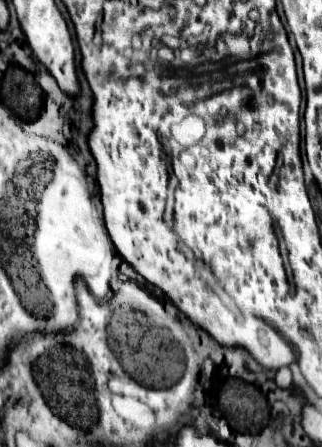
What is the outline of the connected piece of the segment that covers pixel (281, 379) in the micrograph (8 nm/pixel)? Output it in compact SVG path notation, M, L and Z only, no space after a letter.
M283 367L279 369L274 377L274 381L279 386L279 388L289 388L293 384L293 377L290 369L288 367Z

